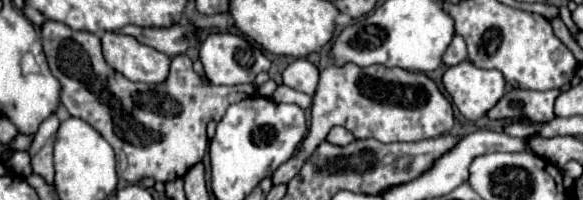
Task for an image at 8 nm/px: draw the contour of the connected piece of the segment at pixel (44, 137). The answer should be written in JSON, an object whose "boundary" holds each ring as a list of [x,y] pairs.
{"boundary":[[[53,112],[37,130],[29,156],[33,160],[33,172],[41,174],[49,184],[53,184],[53,144],[59,128],[59,116]]]}

